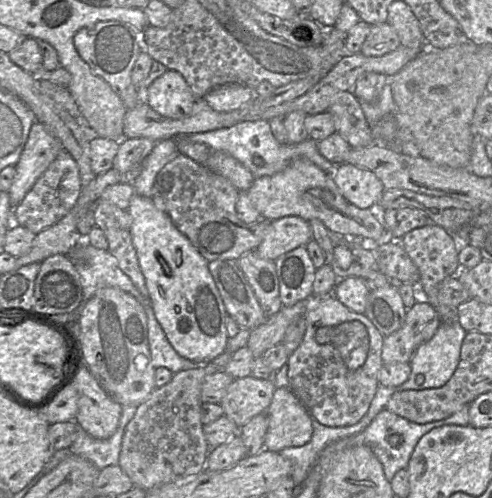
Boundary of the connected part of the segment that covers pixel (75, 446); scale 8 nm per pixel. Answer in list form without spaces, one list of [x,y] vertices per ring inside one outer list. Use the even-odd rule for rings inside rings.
[[[122,406],[118,427],[107,439],[94,438],[77,424],[77,437],[69,447],[71,452],[91,461],[99,470],[109,465],[118,465],[126,425],[134,417],[138,406]]]

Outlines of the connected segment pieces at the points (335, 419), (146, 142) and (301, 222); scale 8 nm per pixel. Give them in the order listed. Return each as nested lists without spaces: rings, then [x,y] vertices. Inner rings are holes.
[[[334,295],[311,300],[305,320],[304,338],[288,357],[289,388],[322,425],[354,425],[367,413],[379,386],[384,336],[364,313],[350,310]]]
[[[123,138],[114,158],[113,168],[121,173],[136,169],[152,152],[155,142],[149,138]]]
[[[285,216],[269,221],[261,244],[255,252],[261,258],[275,261],[283,254],[313,239],[309,221],[298,216]]]

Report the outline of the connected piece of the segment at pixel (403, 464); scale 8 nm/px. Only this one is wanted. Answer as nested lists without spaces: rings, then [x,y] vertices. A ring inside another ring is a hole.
[[[470,404],[464,405],[459,411],[455,412],[451,416],[426,424],[411,422],[389,410],[384,409],[376,415],[372,422],[362,432],[336,440],[332,442],[332,444],[338,442],[338,445],[343,445],[343,447],[349,448],[358,446],[369,447],[382,464],[384,475],[390,482],[397,471],[407,468],[415,446],[424,434],[443,425],[469,425],[469,407]]]

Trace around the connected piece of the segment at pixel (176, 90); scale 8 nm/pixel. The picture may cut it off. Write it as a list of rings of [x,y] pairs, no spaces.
[[[167,70],[154,80],[146,91],[146,103],[159,115],[179,119],[192,111],[196,102],[190,87],[183,76]]]

